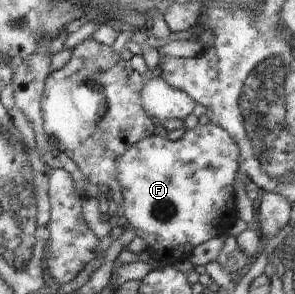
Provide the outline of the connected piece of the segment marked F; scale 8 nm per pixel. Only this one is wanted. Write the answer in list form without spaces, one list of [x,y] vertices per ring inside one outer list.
[[[212,123],[196,125],[185,131],[180,138],[168,140],[159,135],[150,135],[131,144],[114,162],[116,179],[122,195],[122,214],[134,231],[142,238],[148,250],[154,252],[154,244],[160,246],[164,256],[180,256],[200,243],[227,234],[236,220],[233,180],[239,170],[239,150],[230,135],[220,126]]]

